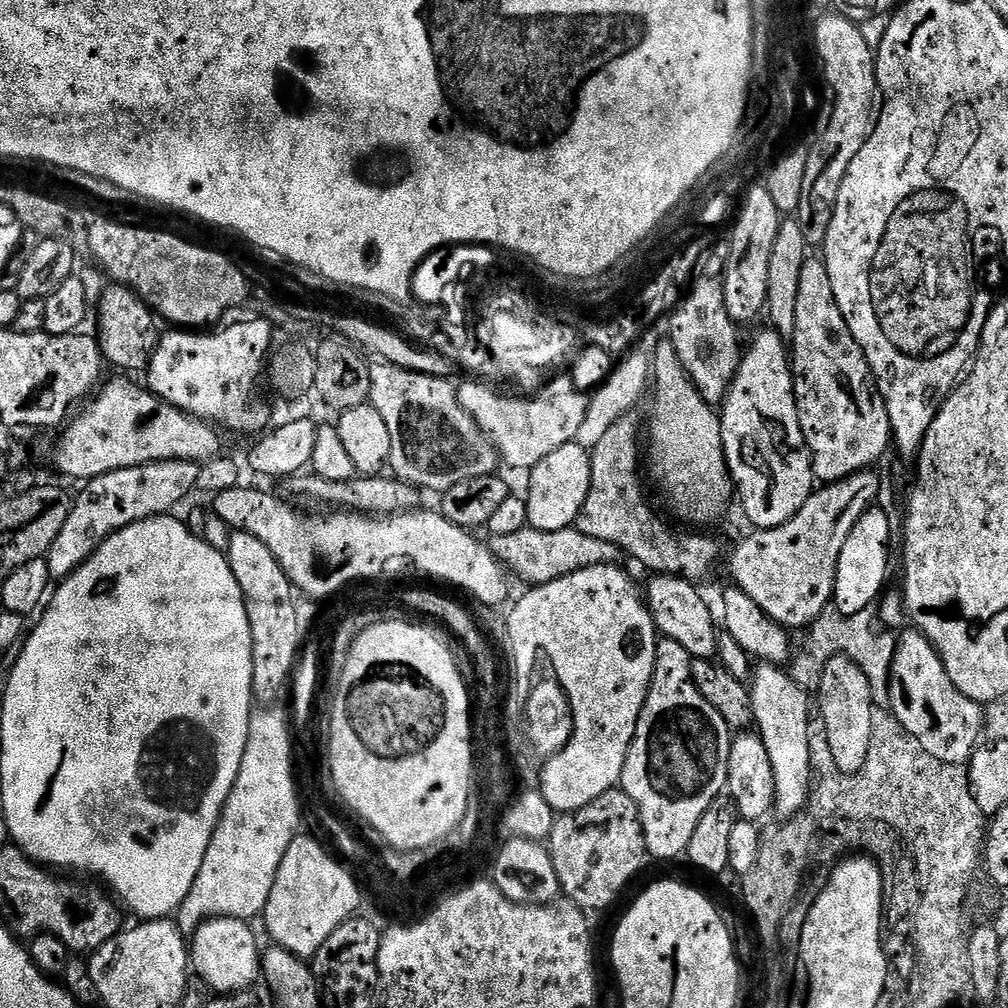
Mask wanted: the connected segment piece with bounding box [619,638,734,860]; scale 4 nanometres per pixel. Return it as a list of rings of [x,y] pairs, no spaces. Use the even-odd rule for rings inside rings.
[[[667,638],[657,639],[656,642],[656,661],[654,662],[654,674],[652,681],[648,687],[648,697],[642,706],[642,714],[638,718],[638,726],[636,733],[632,739],[632,745],[628,751],[628,757],[624,763],[624,769],[620,775],[619,787],[634,802],[634,806],[640,815],[640,825],[644,831],[644,847],[647,855],[652,856],[656,860],[676,860],[687,853],[690,846],[690,837],[694,835],[694,830],[698,826],[698,818],[702,818],[702,814],[706,814],[706,810],[710,810],[710,806],[721,796],[728,786],[727,768],[730,766],[730,754],[732,741],[734,739],[733,729],[728,727],[728,723],[722,718],[722,714],[718,714],[718,710],[714,710],[714,706],[710,706],[710,702],[706,702],[706,698],[702,698],[702,694],[698,694],[698,686],[692,677],[693,658],[686,649],[682,647],[682,642],[674,642]]]

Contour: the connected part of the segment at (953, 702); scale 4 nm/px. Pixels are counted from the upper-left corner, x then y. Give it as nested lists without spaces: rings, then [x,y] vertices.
[[[908,630],[904,634],[896,641],[889,678],[890,712],[905,732],[926,750],[926,754],[947,764],[967,765],[982,740],[985,709],[966,698],[966,694],[950,682],[942,658],[921,632]]]

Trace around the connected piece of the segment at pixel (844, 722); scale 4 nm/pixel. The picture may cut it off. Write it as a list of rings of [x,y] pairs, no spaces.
[[[849,655],[830,658],[822,672],[818,693],[818,716],[825,720],[826,738],[829,739],[833,762],[840,772],[850,776],[855,776],[866,766],[870,752],[871,716],[874,713],[870,683],[866,680],[865,669],[855,663],[859,664]]]

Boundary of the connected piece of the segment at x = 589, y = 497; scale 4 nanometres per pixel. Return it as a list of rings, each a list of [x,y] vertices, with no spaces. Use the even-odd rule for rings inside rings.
[[[629,414],[623,416],[618,422],[614,422],[614,426],[610,426],[610,430],[606,430],[606,434],[602,434],[602,439],[591,448],[590,455],[592,465],[590,466],[590,490],[586,494],[586,502],[580,511],[578,529],[582,534],[590,534],[590,538],[602,538],[602,542],[610,542],[614,546],[618,546],[625,557],[633,556],[642,567],[649,568],[649,573],[662,576],[680,576],[683,580],[701,582],[700,580],[706,579],[707,576],[715,570],[716,563],[720,560],[720,544],[716,540],[711,540],[708,536],[691,536],[688,532],[675,532],[675,530],[648,505],[648,500],[644,497],[644,488],[640,485],[640,472],[642,476],[642,424],[639,424],[634,417],[635,415]]]

